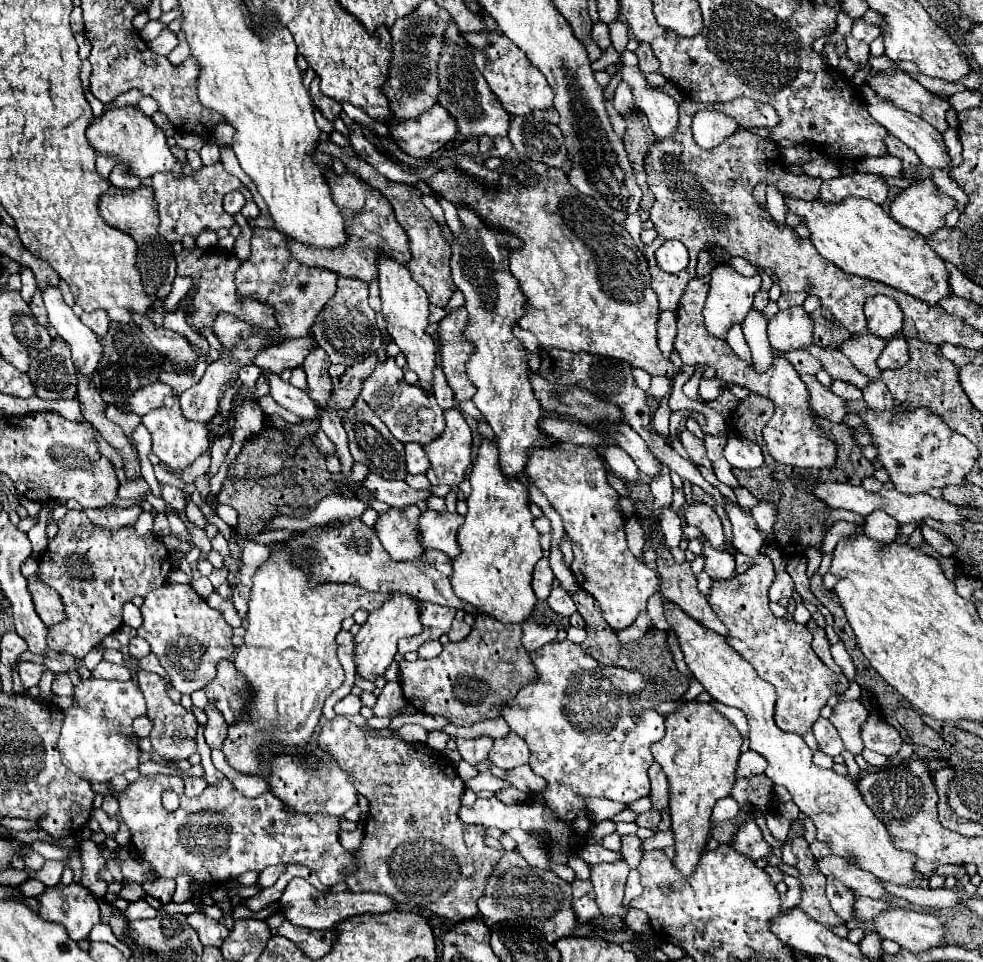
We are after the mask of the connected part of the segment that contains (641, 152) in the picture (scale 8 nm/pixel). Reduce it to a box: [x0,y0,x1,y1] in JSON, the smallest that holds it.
[622,112,654,210]

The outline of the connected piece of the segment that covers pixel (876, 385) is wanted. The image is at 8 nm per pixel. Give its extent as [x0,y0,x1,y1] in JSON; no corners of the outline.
[864,380,896,410]

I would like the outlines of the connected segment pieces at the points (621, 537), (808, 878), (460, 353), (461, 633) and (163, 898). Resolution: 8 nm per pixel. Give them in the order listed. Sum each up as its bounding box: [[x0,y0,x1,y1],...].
[[526,442,658,630],[794,838,844,924],[440,308,474,402],[448,620,472,642],[142,876,176,904]]

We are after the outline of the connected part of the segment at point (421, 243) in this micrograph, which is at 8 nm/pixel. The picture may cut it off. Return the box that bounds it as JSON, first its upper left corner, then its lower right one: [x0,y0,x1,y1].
[318,142,458,308]

